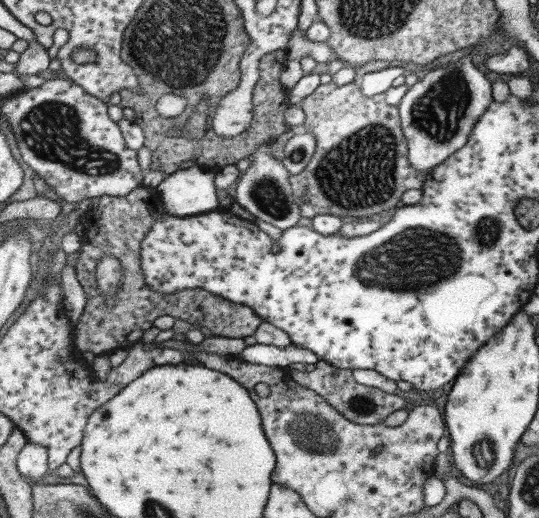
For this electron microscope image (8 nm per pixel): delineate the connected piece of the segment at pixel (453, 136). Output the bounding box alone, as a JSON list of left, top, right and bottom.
[400,54,491,172]

